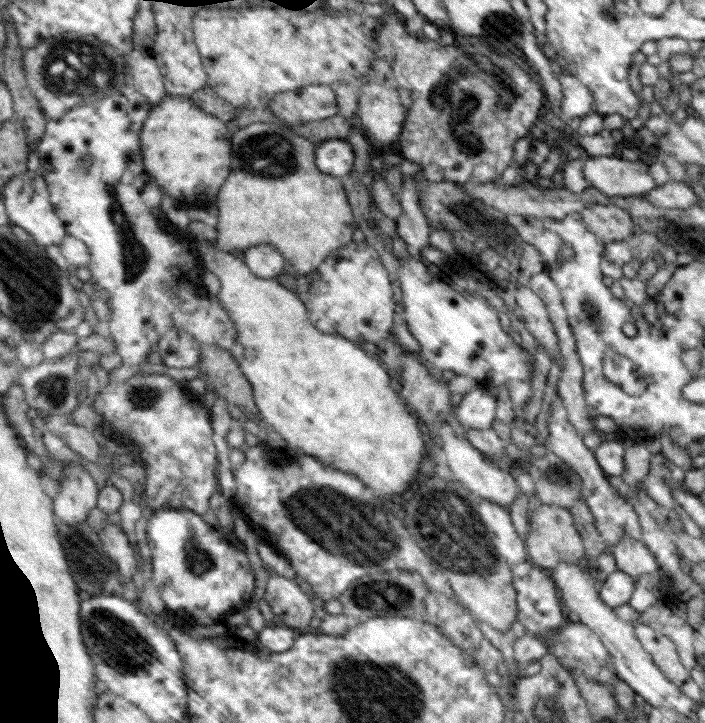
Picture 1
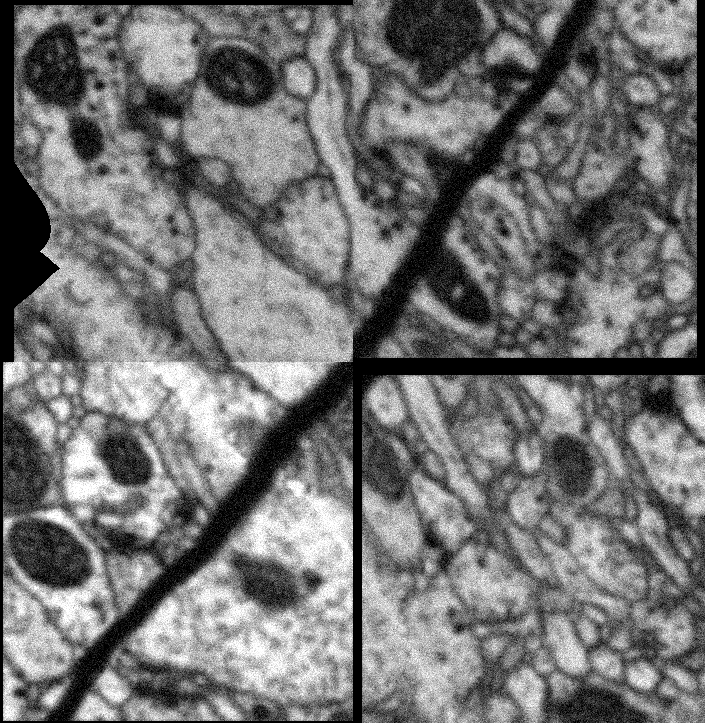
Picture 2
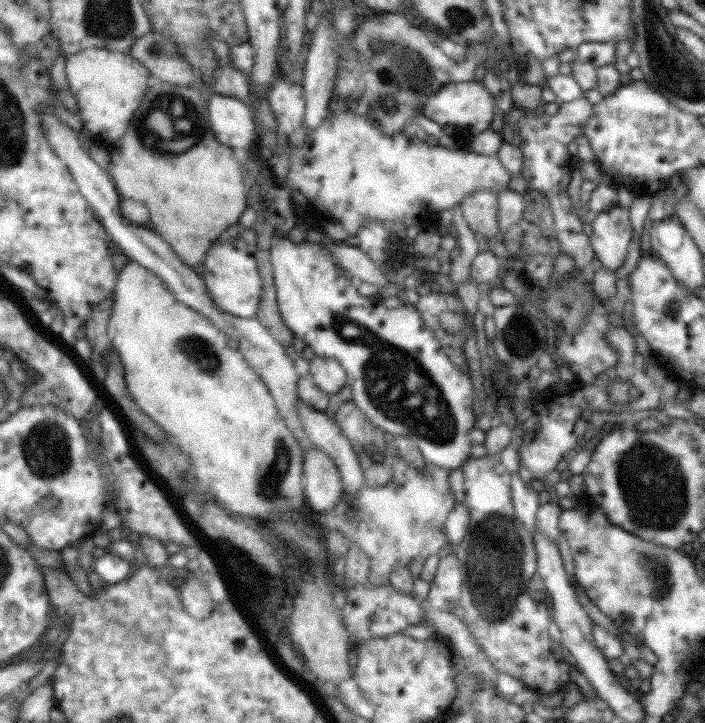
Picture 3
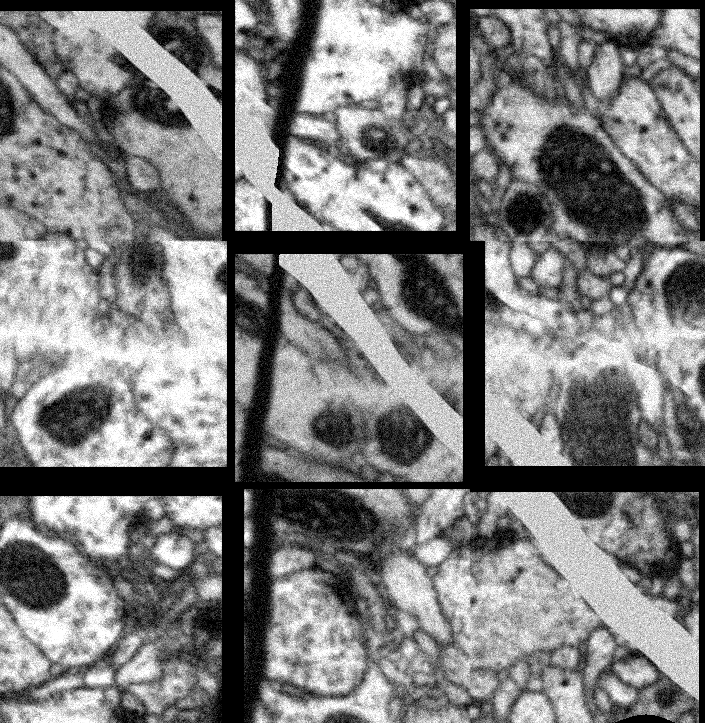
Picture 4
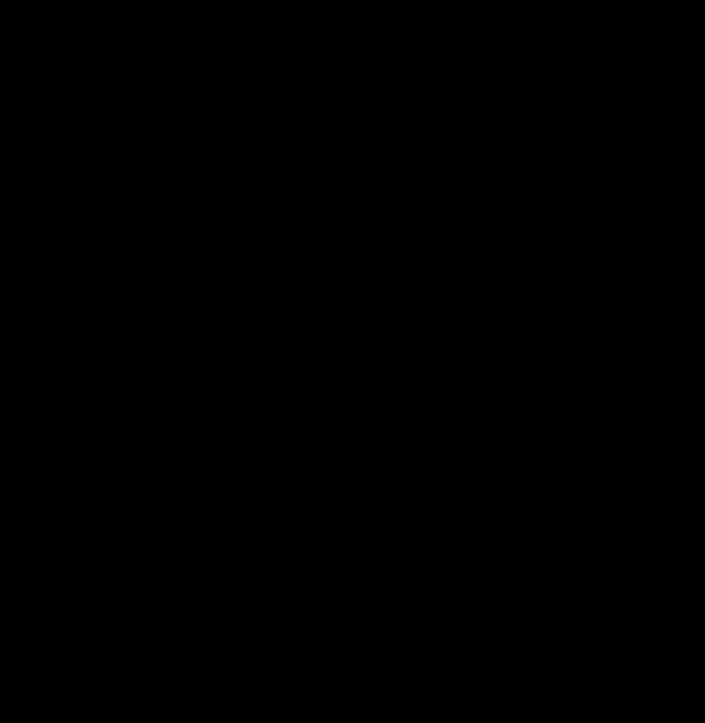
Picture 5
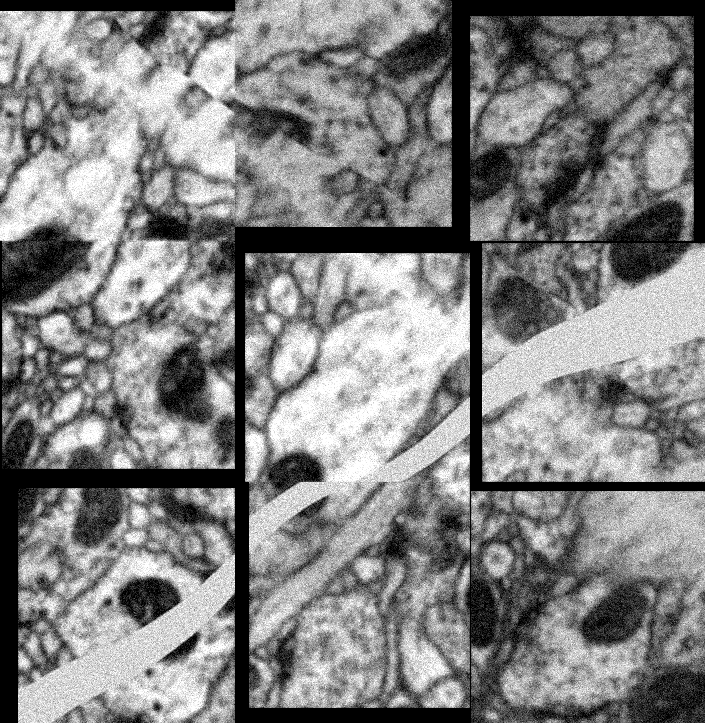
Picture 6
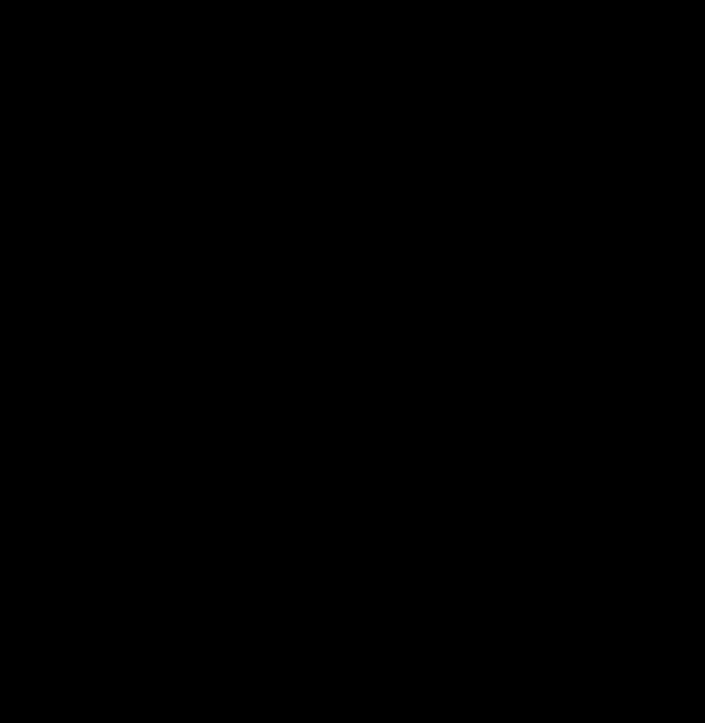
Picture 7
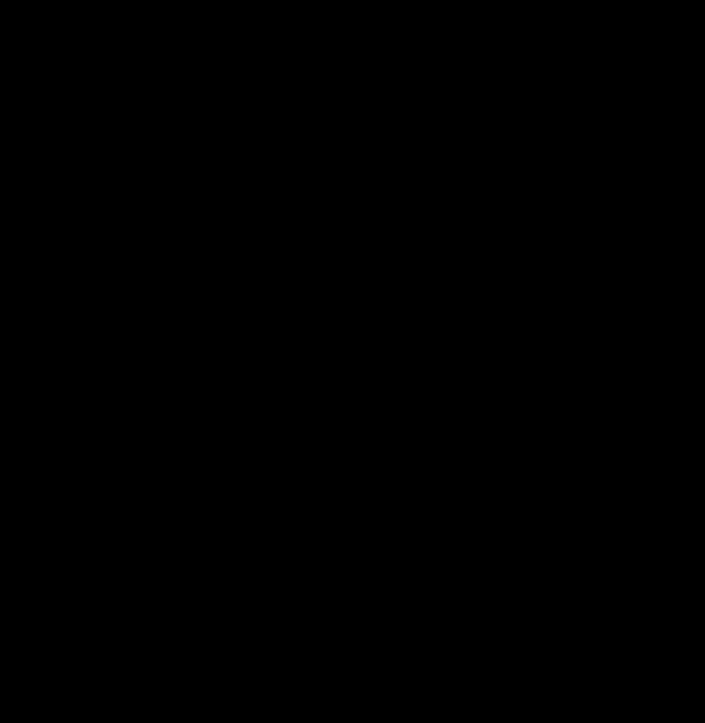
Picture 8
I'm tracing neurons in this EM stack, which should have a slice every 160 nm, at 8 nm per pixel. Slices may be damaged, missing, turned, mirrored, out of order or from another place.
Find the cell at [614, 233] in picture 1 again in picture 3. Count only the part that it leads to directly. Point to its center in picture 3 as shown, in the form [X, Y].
[481, 210]

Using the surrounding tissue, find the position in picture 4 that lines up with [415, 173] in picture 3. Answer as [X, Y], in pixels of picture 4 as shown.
[376, 38]

